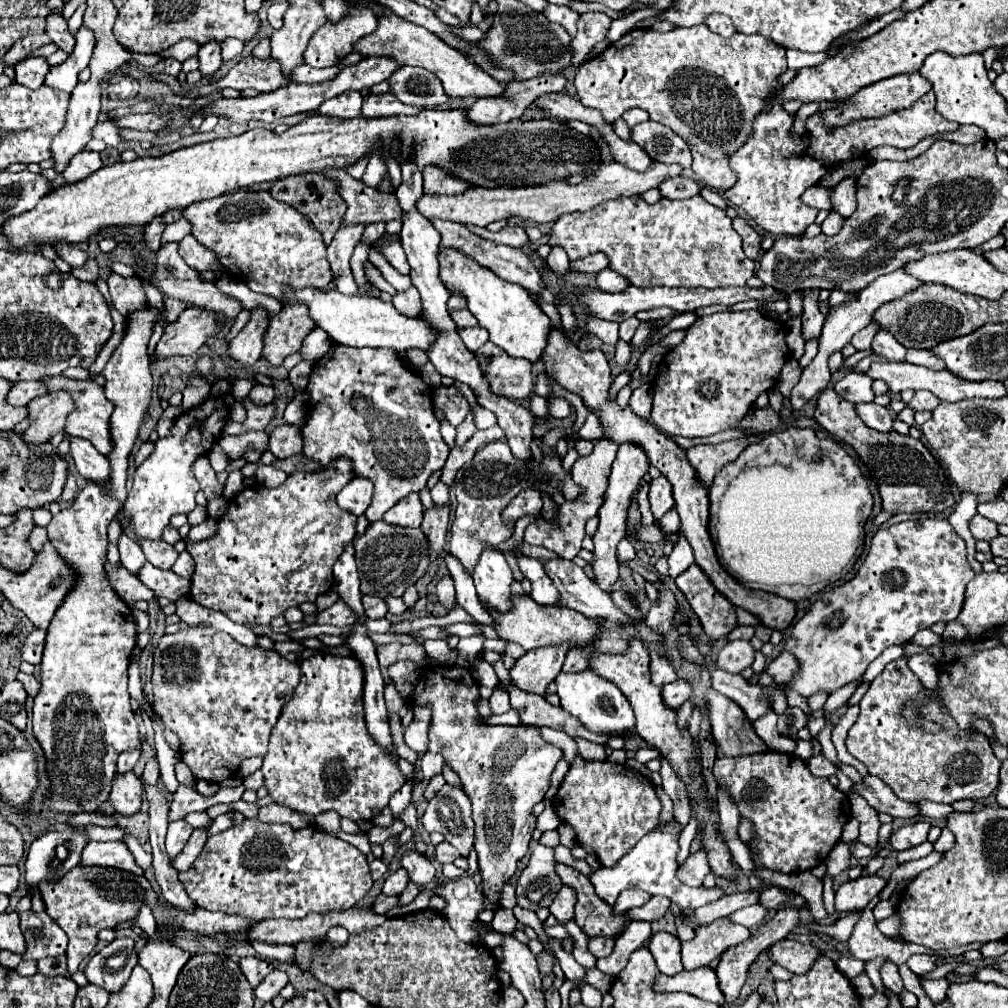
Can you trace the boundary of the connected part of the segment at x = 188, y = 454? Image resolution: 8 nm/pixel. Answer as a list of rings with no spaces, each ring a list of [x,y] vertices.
[[[208,396],[200,406],[176,416],[170,434],[160,438],[154,452],[136,468],[134,486],[124,502],[124,514],[118,518],[126,522],[126,526],[122,526],[124,534],[128,534],[132,540],[160,540],[172,514],[188,514],[196,508],[194,496],[200,490],[200,484],[196,482],[192,466],[196,458],[206,456],[212,444],[222,436],[228,416],[230,410],[226,404],[222,404],[220,396]]]

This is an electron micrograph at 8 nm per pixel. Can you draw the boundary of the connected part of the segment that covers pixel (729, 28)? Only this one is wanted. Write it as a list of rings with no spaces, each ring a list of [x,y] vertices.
[[[714,14],[714,16],[708,16],[708,18],[706,18],[706,26],[708,26],[712,32],[722,34],[724,38],[730,38],[730,36],[736,32],[736,28],[734,28],[732,20],[730,20],[728,16],[724,16],[724,14]]]

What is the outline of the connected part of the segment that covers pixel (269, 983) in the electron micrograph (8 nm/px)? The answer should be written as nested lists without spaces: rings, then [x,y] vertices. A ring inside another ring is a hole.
[[[274,970],[258,984],[256,998],[264,1000],[264,1002],[270,1002],[286,984],[288,984],[288,974],[282,972],[282,970]]]

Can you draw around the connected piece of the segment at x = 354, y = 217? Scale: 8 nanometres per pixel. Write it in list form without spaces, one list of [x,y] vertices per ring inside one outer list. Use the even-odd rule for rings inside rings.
[[[322,172],[330,180],[338,180],[338,192],[346,196],[346,216],[342,224],[370,224],[402,218],[402,210],[394,194],[382,194],[360,180],[342,172]]]

